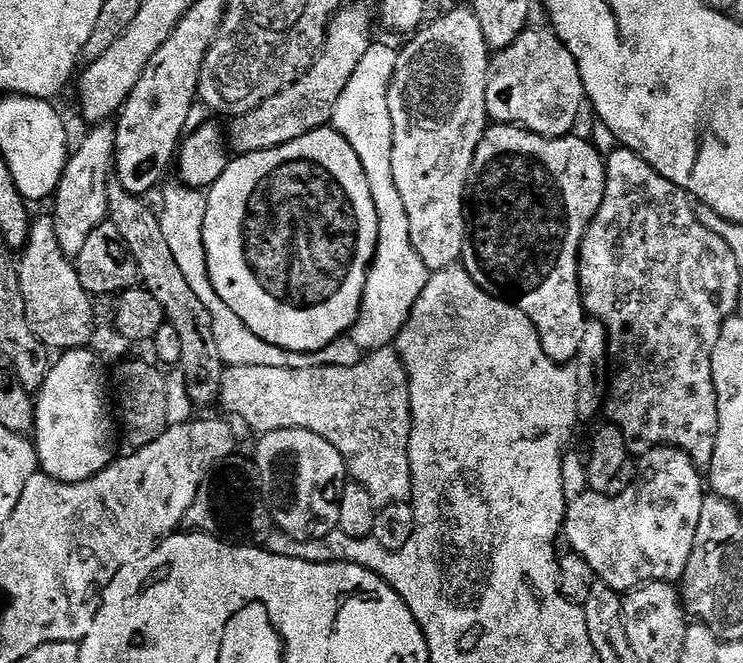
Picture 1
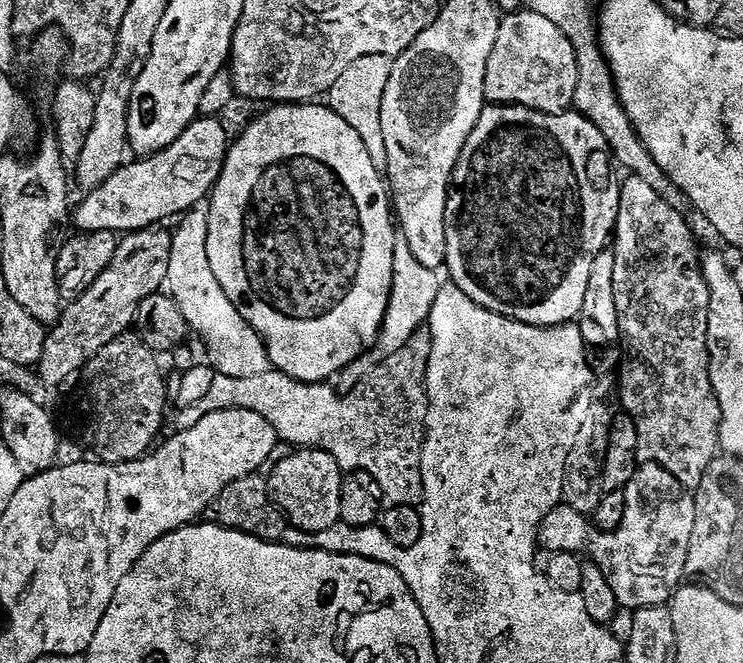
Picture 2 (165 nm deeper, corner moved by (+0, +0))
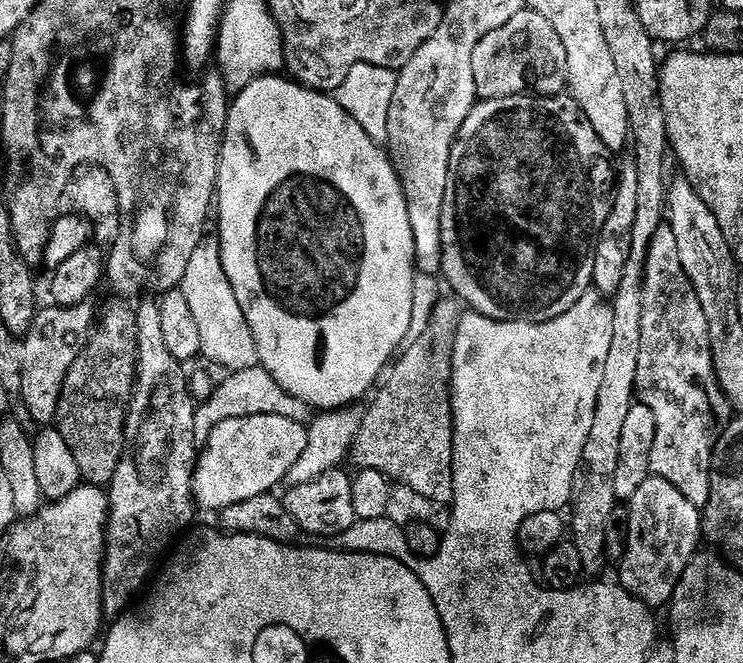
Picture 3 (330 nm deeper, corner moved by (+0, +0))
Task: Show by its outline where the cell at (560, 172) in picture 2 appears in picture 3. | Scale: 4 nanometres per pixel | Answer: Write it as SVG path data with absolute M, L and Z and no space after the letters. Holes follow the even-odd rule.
M532 94L522 96L507 96L493 100L480 100L479 111L464 120L457 132L456 140L450 149L446 163L448 166L447 199L450 201L450 212L456 215L456 220L445 219L442 230L442 246L444 247L445 265L452 268L452 288L457 297L465 296L472 303L473 313L480 313L492 320L525 320L539 323L556 319L570 307L574 306L578 292L589 291L593 287L594 262L596 246L600 233L608 220L612 189L616 180L616 170L613 170L607 148L588 118L579 108L576 101L568 94L563 95L558 106L552 100L535 100Z

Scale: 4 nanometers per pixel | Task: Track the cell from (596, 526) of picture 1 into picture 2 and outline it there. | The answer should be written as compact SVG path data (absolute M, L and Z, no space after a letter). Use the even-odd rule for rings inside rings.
M657 464L639 465L634 478L630 478L626 491L626 518L622 518L622 526L618 526L618 530L600 532L587 515L578 513L562 502L557 508L550 510L550 514L546 514L540 527L538 544L548 554L588 552L587 559L601 568L621 609L663 608L675 596L677 588L681 587L685 579L686 554L690 550L690 534L694 534L696 497L682 486L682 482L678 482L678 478L674 478L674 474Z

